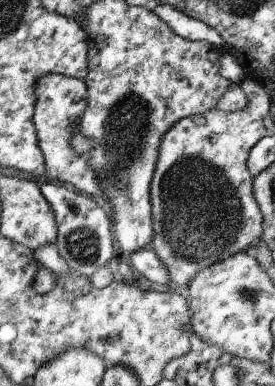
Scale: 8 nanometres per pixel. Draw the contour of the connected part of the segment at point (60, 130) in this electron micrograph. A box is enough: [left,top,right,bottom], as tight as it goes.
[35,73,102,201]

